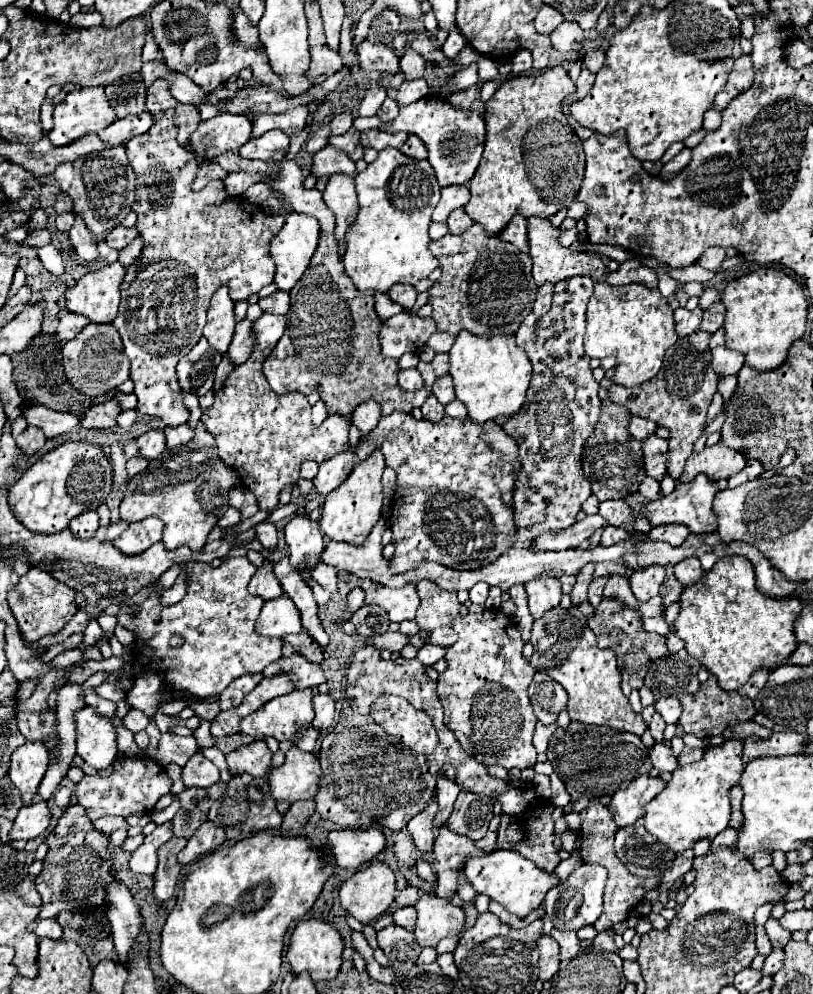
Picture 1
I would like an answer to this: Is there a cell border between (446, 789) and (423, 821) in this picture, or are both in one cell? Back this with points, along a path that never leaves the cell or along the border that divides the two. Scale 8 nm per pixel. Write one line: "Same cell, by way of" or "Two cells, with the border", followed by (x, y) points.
Two cells, with the border (435, 795), (438, 800), (438, 810), (433, 820), (433, 826), (434, 829), (436, 829)

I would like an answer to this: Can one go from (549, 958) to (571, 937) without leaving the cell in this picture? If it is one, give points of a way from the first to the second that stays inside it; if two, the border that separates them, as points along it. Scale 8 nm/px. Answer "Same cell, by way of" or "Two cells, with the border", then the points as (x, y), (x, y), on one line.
Two cells, with the border (550, 935), (557, 941), (557, 944), (559, 944), (561, 962)

